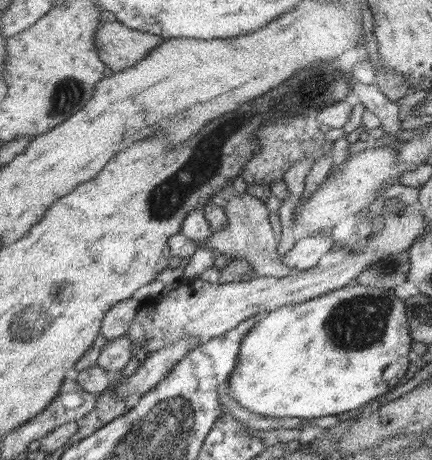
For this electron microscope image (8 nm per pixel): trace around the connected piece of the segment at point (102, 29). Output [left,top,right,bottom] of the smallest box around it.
[94,21,163,73]

